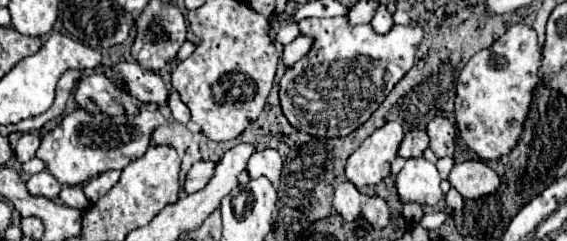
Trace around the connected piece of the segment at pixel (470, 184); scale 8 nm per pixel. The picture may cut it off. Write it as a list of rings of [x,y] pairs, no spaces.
[[[464,161],[454,165],[448,181],[464,199],[480,199],[500,187],[500,177],[482,161]]]

